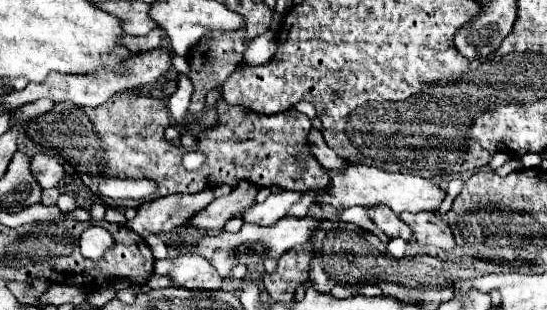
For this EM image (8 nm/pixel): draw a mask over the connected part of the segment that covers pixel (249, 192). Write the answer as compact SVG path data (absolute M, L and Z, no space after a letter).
M238 184L238 188L234 188L230 194L212 200L208 208L198 212L198 216L194 214L190 224L198 230L222 230L226 220L240 216L240 212L254 204L256 192L258 188L254 188L254 184Z

